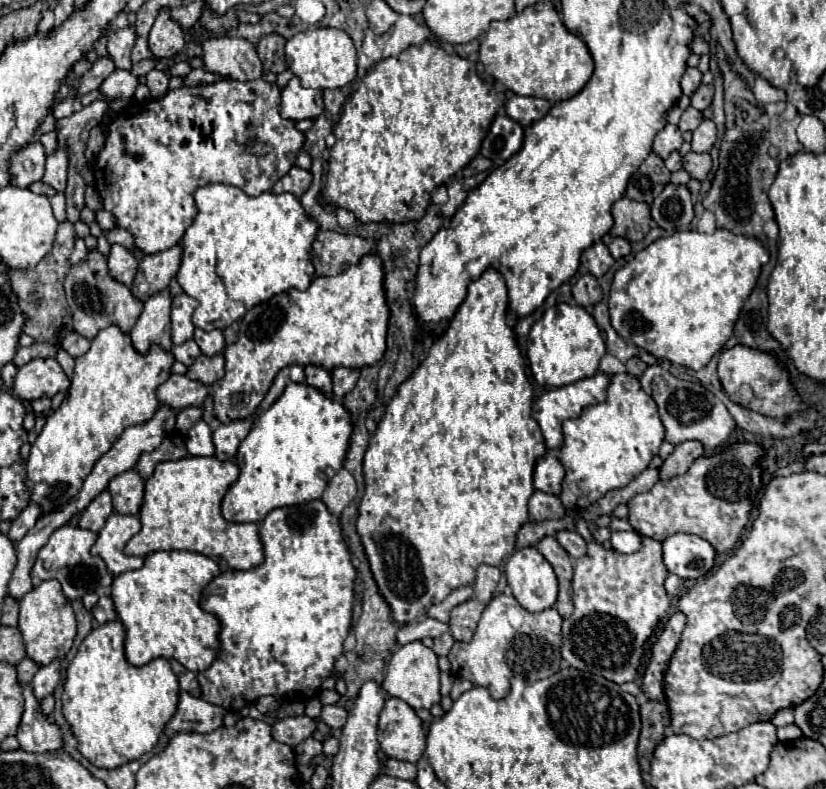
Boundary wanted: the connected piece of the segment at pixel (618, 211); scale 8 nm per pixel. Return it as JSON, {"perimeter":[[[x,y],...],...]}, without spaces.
{"perimeter":[[[622,197],[614,203],[614,237],[626,237],[630,243],[636,243],[644,239],[644,235],[650,231],[650,205],[642,201],[632,201],[628,197]]]}

